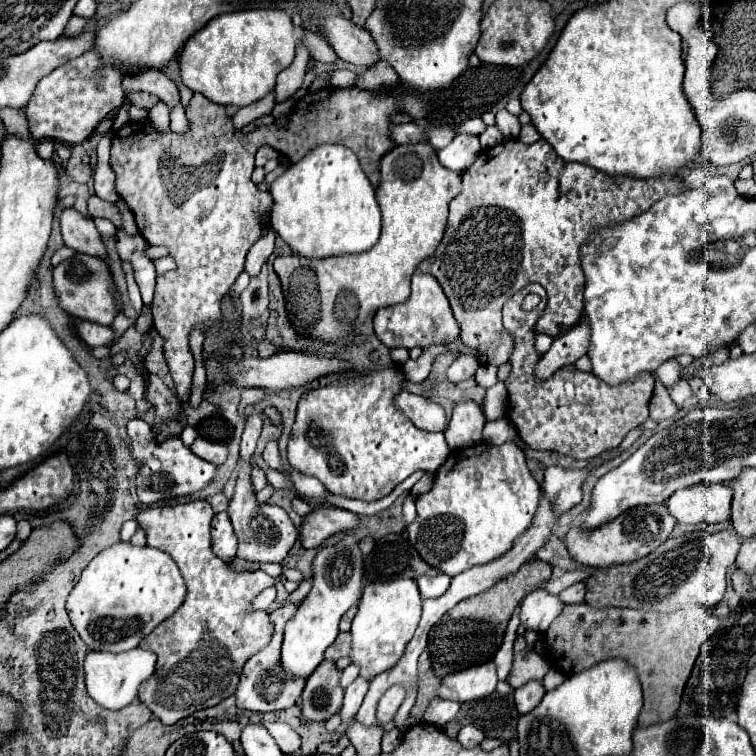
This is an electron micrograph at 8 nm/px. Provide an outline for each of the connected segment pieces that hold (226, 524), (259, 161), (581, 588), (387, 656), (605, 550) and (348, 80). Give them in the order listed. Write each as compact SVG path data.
M217 513L211 523L211 549L223 561L233 561L237 553L237 537L227 513Z
M263 145L263 147L259 147L259 151L257 151L257 155L255 155L255 165L257 165L257 167L263 167L265 161L269 161L269 159L277 159L277 157L279 157L279 153L277 153L275 149Z
M579 581L579 583L571 585L571 587L567 587L565 591L561 591L561 593L559 593L559 597L563 599L563 603L571 605L571 603L583 603L585 593L587 593L587 587L585 587L585 583L583 583L583 581Z
M395 579L395 581L375 581L367 583L363 589L361 603L357 607L351 635L353 651L351 661L361 665L361 677L373 679L375 675L391 669L403 655L405 645L413 637L421 617L421 595L415 579Z
M663 503L659 505L637 505L633 509L627 509L613 521L597 527L597 529L569 529L565 535L565 547L577 563L589 565L589 567L609 567L609 565L623 565L637 561L651 551L655 551L671 533L675 525L675 519L669 515L667 507Z
M341 69L333 71L331 77L329 77L331 87L349 87L349 85L353 85L353 81L355 81L355 73L351 73L351 71L341 71Z

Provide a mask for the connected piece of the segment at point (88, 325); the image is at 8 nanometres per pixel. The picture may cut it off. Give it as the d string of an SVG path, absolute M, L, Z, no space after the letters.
M75 319L75 329L77 329L77 335L81 337L81 341L85 341L89 347L101 347L101 345L109 347L111 345L111 339L113 339L111 327Z

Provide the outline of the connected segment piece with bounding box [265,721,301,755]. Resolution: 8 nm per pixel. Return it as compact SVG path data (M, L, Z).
M281 721L265 723L265 729L273 735L273 739L277 741L279 749L281 749L285 755L293 755L295 751L299 751L301 739L299 739L299 735L297 735L287 723L281 723Z

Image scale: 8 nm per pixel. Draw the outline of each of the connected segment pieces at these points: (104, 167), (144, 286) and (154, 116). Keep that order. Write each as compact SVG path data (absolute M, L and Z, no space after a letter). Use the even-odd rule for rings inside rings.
M103 135L97 145L97 169L95 169L95 195L105 201L117 201L119 195L115 191L115 173L109 165L109 149L111 135Z
M135 257L131 267L133 267L135 283L139 285L139 291L141 291L143 303L149 307L153 301L153 289L155 289L155 265L147 257Z
M159 101L159 103L149 111L149 119L151 119L151 123L153 123L157 129L167 131L167 129L169 129L169 107L167 107L163 101Z

